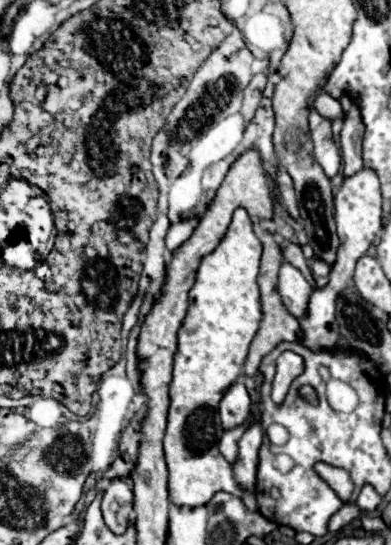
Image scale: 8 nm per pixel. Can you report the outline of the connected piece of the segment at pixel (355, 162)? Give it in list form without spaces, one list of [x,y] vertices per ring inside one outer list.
[[[354,101],[348,117],[344,119],[344,127],[340,133],[340,151],[342,151],[342,161],[344,161],[344,175],[352,175],[364,167],[362,163],[362,113],[358,109],[358,103]]]

